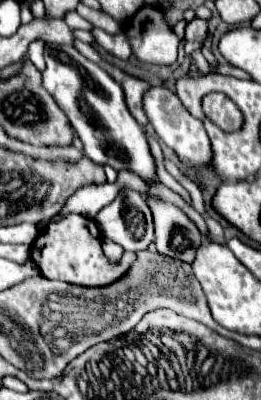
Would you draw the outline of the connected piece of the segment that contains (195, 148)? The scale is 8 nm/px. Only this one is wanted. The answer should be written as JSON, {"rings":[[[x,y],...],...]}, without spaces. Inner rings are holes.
{"rings":[[[155,86],[155,88],[149,88],[143,96],[143,110],[149,118],[149,122],[153,124],[157,136],[167,144],[171,146],[177,156],[181,158],[181,162],[185,164],[191,164],[191,166],[205,166],[209,160],[211,160],[211,144],[209,144],[209,138],[205,134],[205,128],[201,124],[201,120],[193,118],[181,104],[179,104],[179,98],[177,94],[173,94],[171,90],[167,88],[161,88],[161,86]]]}

